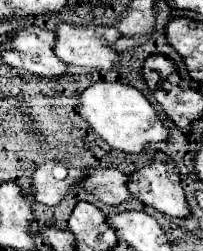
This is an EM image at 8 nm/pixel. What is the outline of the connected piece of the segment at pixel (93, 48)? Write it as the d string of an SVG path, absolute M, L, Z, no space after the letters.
M58 22L54 34L54 54L62 62L92 70L112 70L112 66L116 66L118 54L110 48L120 36L116 28L112 30L104 24L94 28L92 24L76 26L72 22Z

